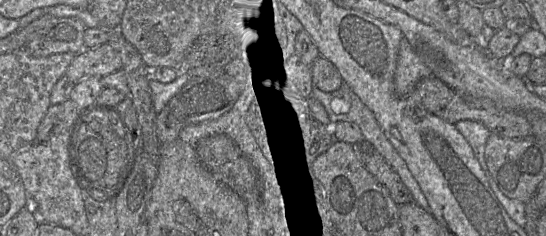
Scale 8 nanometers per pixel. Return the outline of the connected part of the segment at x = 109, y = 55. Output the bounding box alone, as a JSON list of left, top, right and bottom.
[65,43,123,84]

